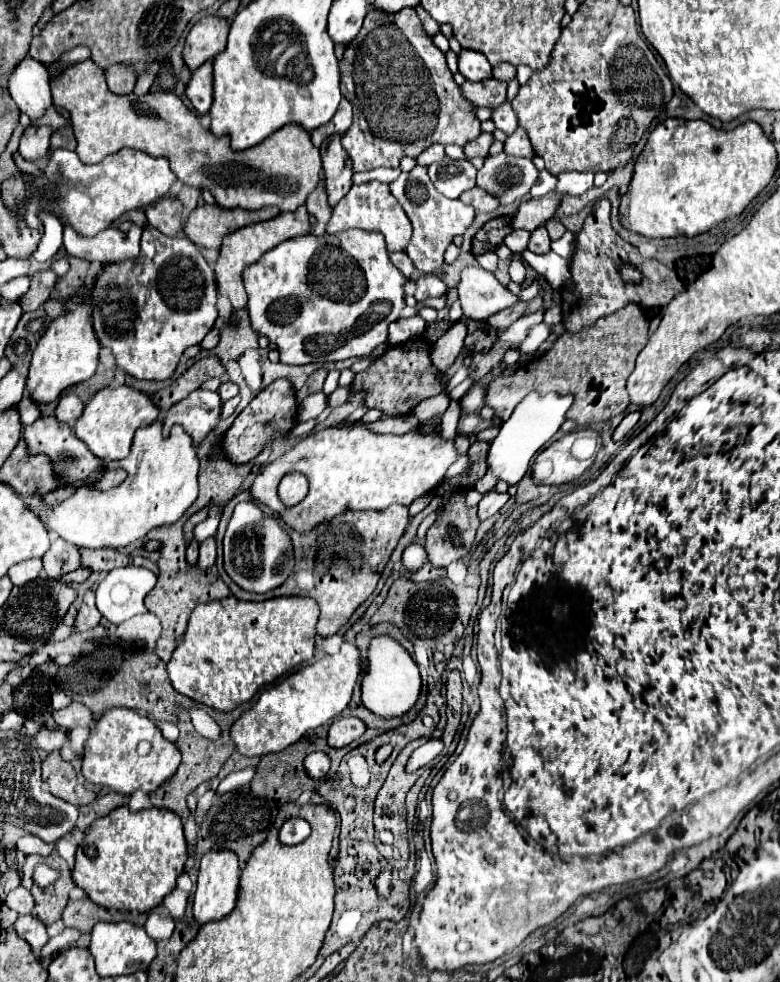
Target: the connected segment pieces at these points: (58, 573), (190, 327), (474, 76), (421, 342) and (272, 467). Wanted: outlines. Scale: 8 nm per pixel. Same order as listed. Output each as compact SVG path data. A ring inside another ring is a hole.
M56 538L48 552L44 554L44 572L48 578L58 580L62 578L66 572L72 572L76 568L80 568L80 552L76 546L68 544L66 540Z
M152 226L144 228L142 252L136 260L124 264L106 264L96 276L88 294L92 306L92 326L100 344L110 346L118 366L138 380L166 380L174 374L186 348L196 346L210 332L218 318L214 272L200 254L198 246L188 238L168 238Z
M462 50L458 54L458 72L470 82L482 82L492 78L492 68L482 52Z
M418 334L400 346L388 346L388 350L374 360L364 372L356 374L350 392L364 392L366 408L380 408L384 418L406 418L414 406L426 398L444 392L446 372L440 372L430 360L430 342Z
M334 426L312 432L286 454L266 464L252 482L250 494L256 502L276 512L286 526L300 534L308 534L346 510L384 510L390 504L412 504L412 500L444 480L448 466L456 462L456 458L454 442L444 442L442 436L422 436L418 430L404 436L382 436L364 426ZM290 470L300 470L308 478L310 492L304 502L284 508L276 488L280 478Z

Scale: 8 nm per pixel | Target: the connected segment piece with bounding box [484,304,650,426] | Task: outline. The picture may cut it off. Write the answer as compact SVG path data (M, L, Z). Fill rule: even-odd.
M632 304L614 312L612 316L604 316L594 326L588 326L576 336L568 336L566 332L556 340L554 348L544 356L536 358L530 364L520 366L510 376L496 376L488 388L484 404L494 410L494 414L502 420L508 420L516 404L530 390L558 390L572 392L574 404L568 412L568 418L578 422L578 426L590 426L598 422L606 422L616 414L624 412L630 404L626 392L626 378L630 376L636 356L648 342L648 318L642 308Z

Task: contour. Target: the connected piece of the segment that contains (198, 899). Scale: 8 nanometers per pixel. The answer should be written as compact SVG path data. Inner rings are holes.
M210 850L204 854L200 862L200 874L198 874L198 886L194 894L194 920L198 924L206 924L210 920L220 920L226 914L232 912L236 906L236 896L238 896L238 884L240 884L240 870L238 870L238 860L234 852L228 850Z

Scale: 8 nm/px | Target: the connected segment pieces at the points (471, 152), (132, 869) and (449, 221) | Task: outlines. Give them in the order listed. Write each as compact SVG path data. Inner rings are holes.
M482 132L476 140L472 140L472 142L468 142L466 146L464 146L464 154L466 154L466 158L474 158L474 156L488 156L488 148L490 148L490 144L494 142L494 138L492 138L492 134L486 134L486 132Z
M128 806L114 808L108 816L98 818L84 832L84 840L76 850L76 864L72 870L72 878L78 888L82 888L88 898L102 908L116 910L136 910L150 912L154 906L162 904L164 896L176 888L176 878L184 872L184 864L188 860L186 840L182 830L182 820L178 814L166 808L148 808L140 812L132 812Z
M414 166L410 172L402 172L398 180L390 184L390 192L400 202L400 206L404 208L406 216L410 218L414 226L414 234L406 248L406 254L414 262L416 270L424 274L432 274L444 264L442 256L448 244L452 242L452 238L458 234L464 234L466 228L474 222L474 216L476 216L474 208L468 208L460 200L448 200L446 196L436 192L432 180L428 178L428 170L424 166Z

